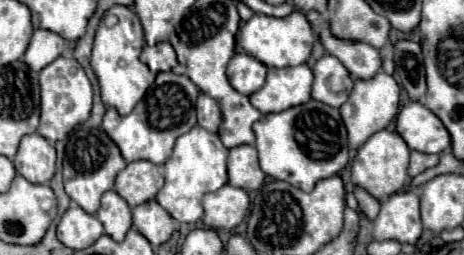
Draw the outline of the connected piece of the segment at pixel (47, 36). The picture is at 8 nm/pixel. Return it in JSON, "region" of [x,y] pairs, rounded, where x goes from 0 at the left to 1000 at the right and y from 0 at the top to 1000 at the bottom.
{"region":[[[73,118],[65,180],[52,220],[52,243],[73,275],[91,275],[99,251],[108,251],[125,220],[134,220],[138,180],[142,180],[142,157],[129,149],[121,125]]]}

